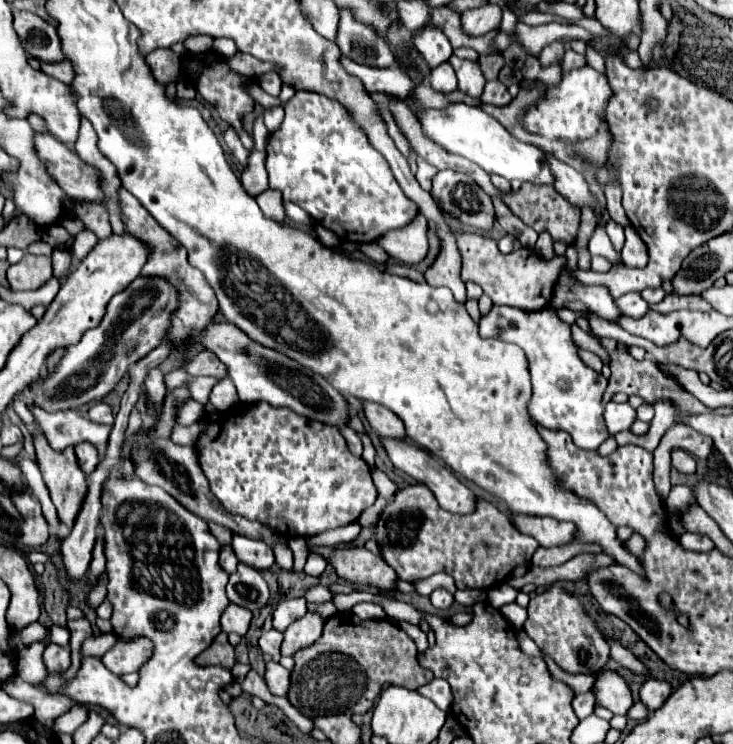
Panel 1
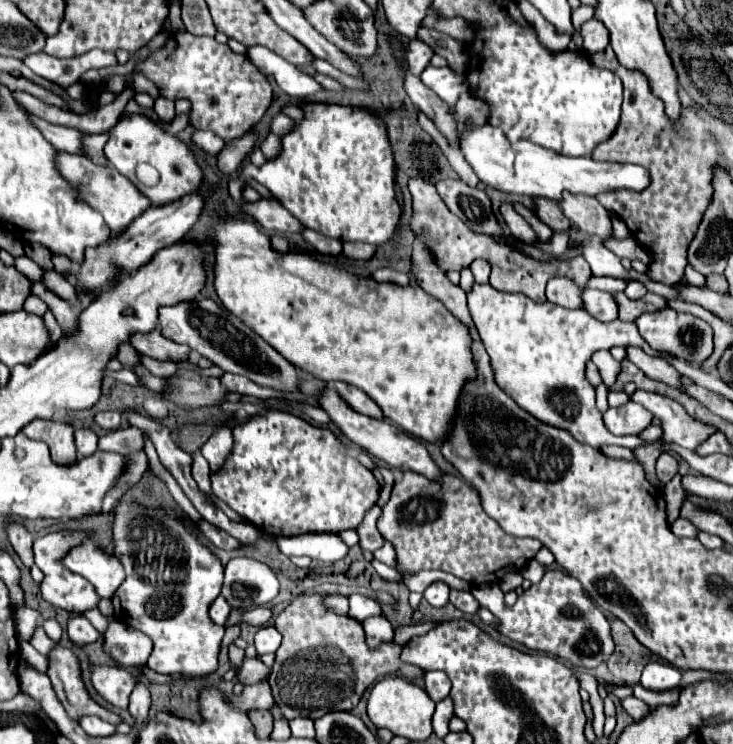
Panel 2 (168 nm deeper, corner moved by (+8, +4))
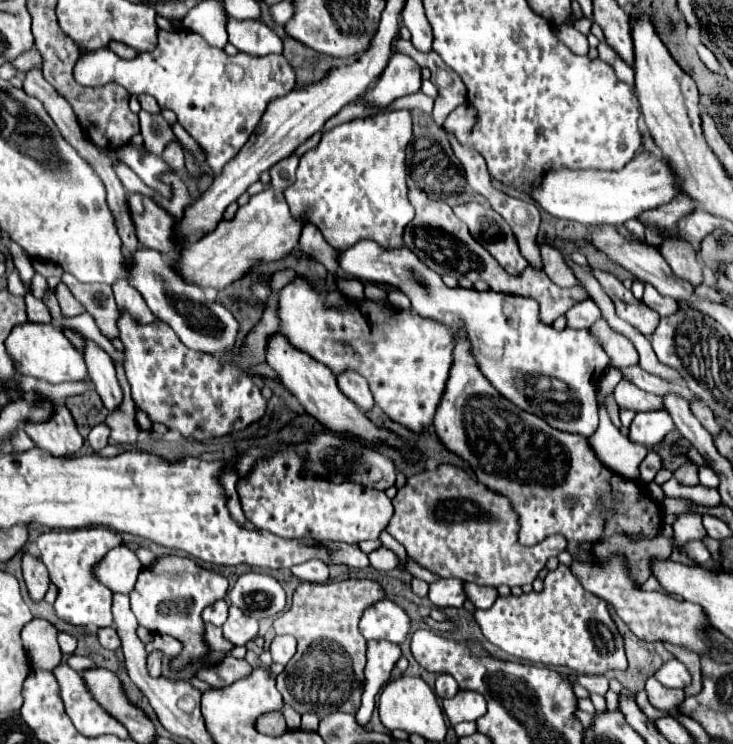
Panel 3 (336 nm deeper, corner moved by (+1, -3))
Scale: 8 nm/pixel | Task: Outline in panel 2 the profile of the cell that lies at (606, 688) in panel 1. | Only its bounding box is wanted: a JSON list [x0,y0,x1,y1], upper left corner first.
[620,696,650,722]

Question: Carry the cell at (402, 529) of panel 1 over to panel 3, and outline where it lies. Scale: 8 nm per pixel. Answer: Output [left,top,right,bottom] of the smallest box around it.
[387,465,567,587]

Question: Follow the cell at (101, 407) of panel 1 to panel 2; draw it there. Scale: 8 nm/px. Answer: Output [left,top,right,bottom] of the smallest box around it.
[94,412,120,430]

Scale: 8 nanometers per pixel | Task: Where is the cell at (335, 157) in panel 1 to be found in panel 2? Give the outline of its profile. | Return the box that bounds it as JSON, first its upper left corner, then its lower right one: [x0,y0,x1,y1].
[242,102,400,246]

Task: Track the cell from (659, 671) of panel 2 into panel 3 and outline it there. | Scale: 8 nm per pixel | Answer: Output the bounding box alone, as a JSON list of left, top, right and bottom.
[655,659,691,689]

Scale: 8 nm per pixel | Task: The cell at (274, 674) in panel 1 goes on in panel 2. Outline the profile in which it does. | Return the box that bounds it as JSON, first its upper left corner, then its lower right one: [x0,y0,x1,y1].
[236,658,270,684]

